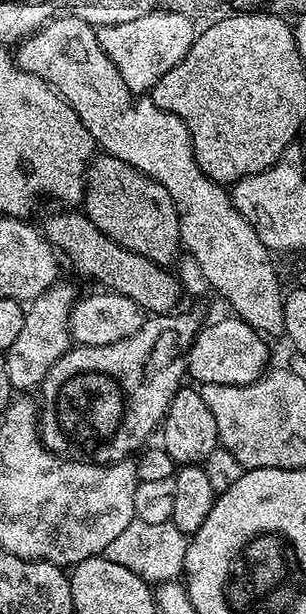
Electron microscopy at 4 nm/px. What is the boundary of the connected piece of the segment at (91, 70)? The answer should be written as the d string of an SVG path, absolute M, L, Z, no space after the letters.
M57 16L55 20L49 20L34 36L29 36L17 45L16 59L19 68L47 80L70 103L80 122L84 122L95 145L105 155L120 158L148 178L160 182L160 186L164 186L164 190L172 194L172 202L178 215L178 239L181 247L194 259L196 266L200 266L207 285L211 289L215 288L230 303L230 308L234 311L231 313L237 319L267 338L281 337L286 330L282 309L284 287L278 281L274 264L270 261L272 253L264 246L264 242L260 242L260 234L256 234L248 218L244 218L244 214L236 210L229 191L208 174L204 174L204 170L200 170L186 123L176 114L156 106L153 100L136 98L112 58L102 49L99 33L91 24L75 16Z

